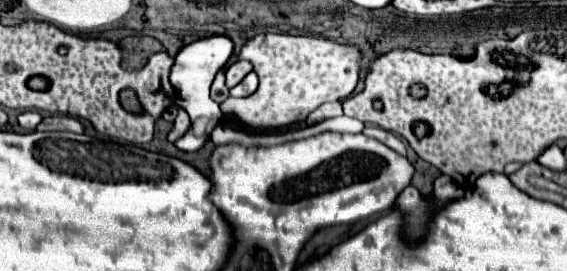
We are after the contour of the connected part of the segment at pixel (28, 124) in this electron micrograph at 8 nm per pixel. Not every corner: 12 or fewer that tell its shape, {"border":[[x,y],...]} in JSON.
{"border":[[37,111],[19,113],[17,121],[25,131],[35,131],[41,123]]}

